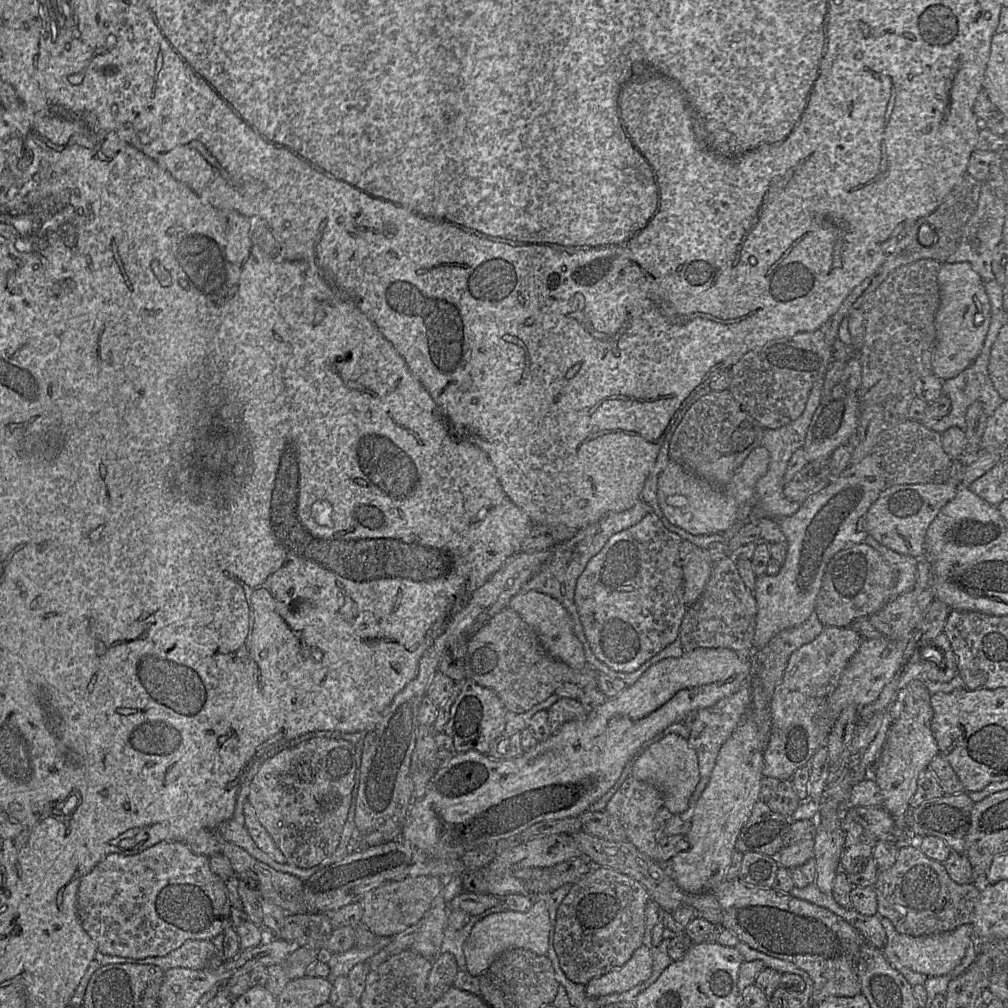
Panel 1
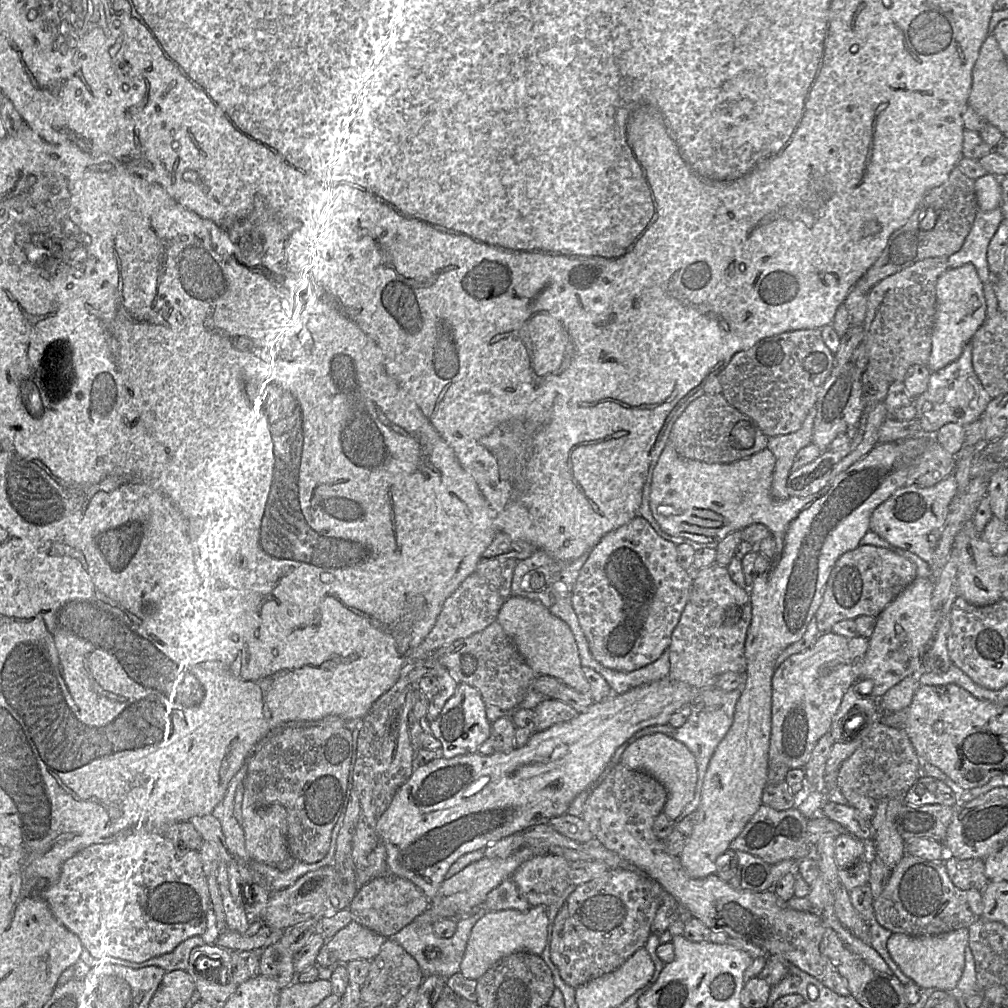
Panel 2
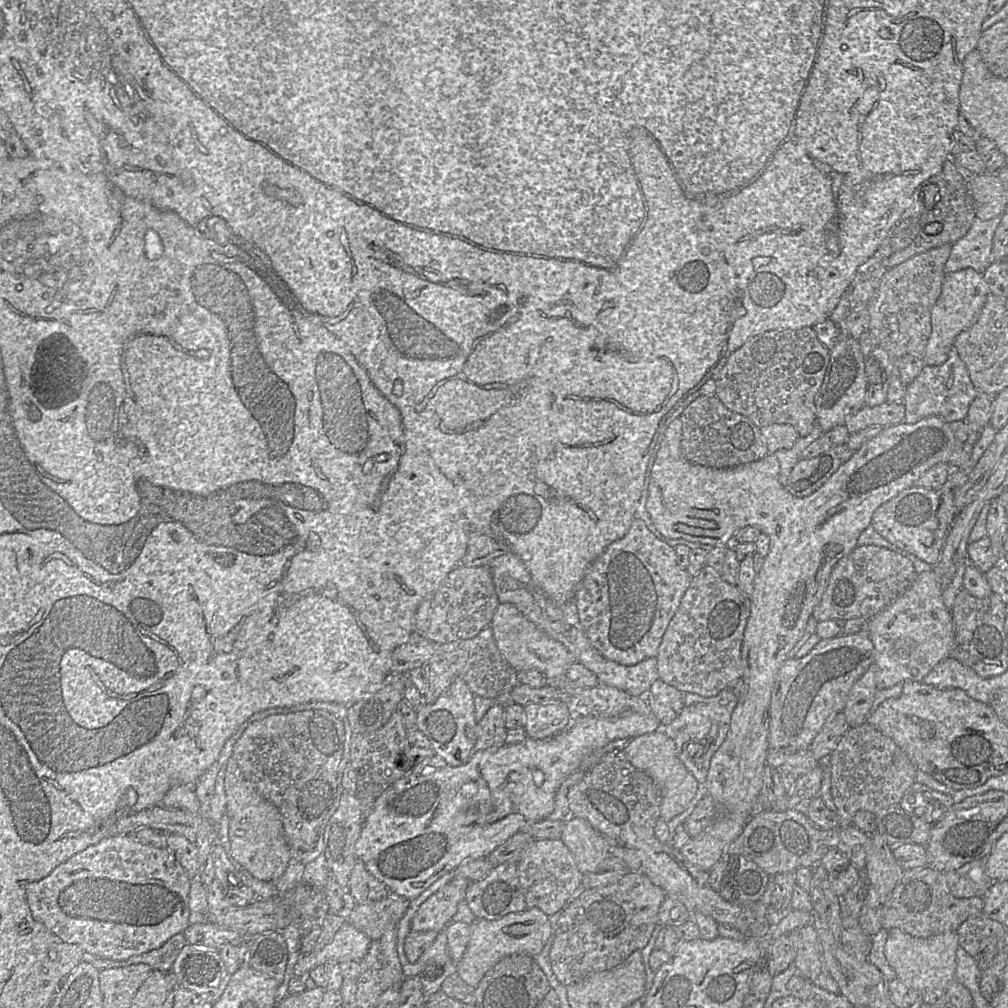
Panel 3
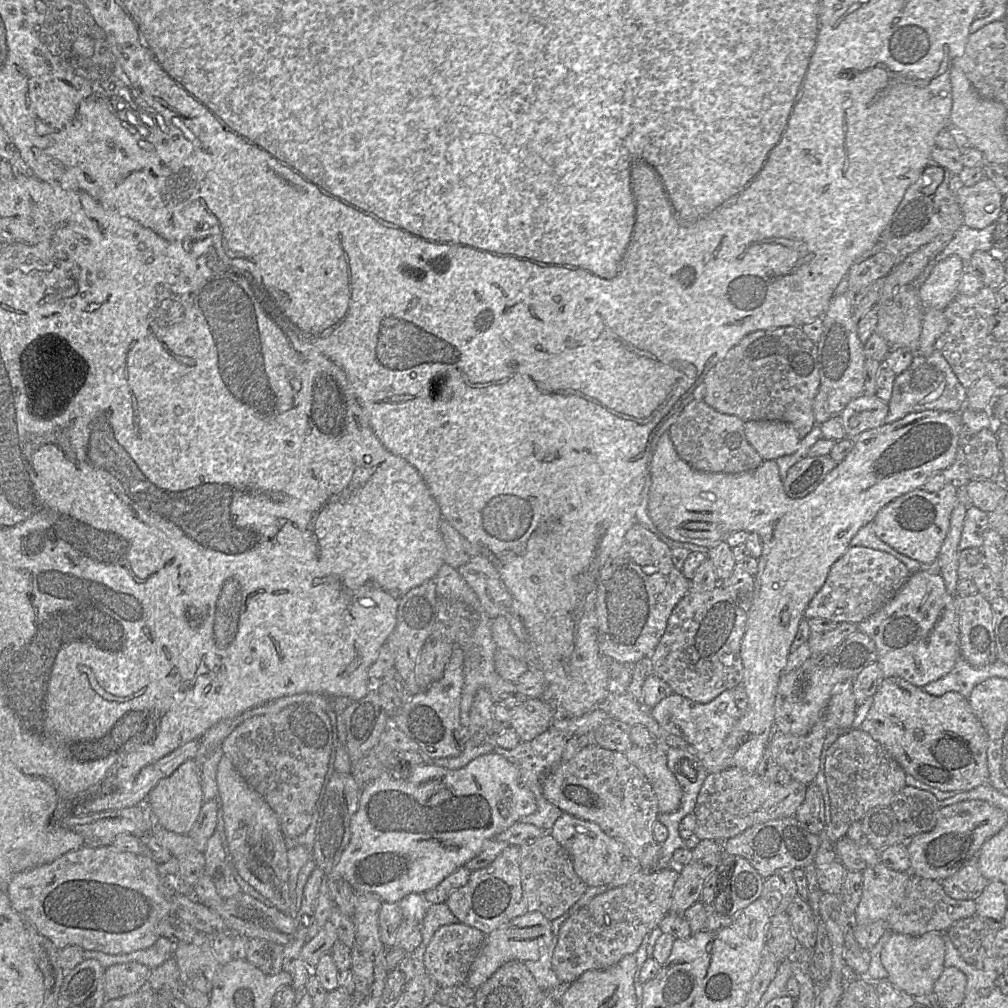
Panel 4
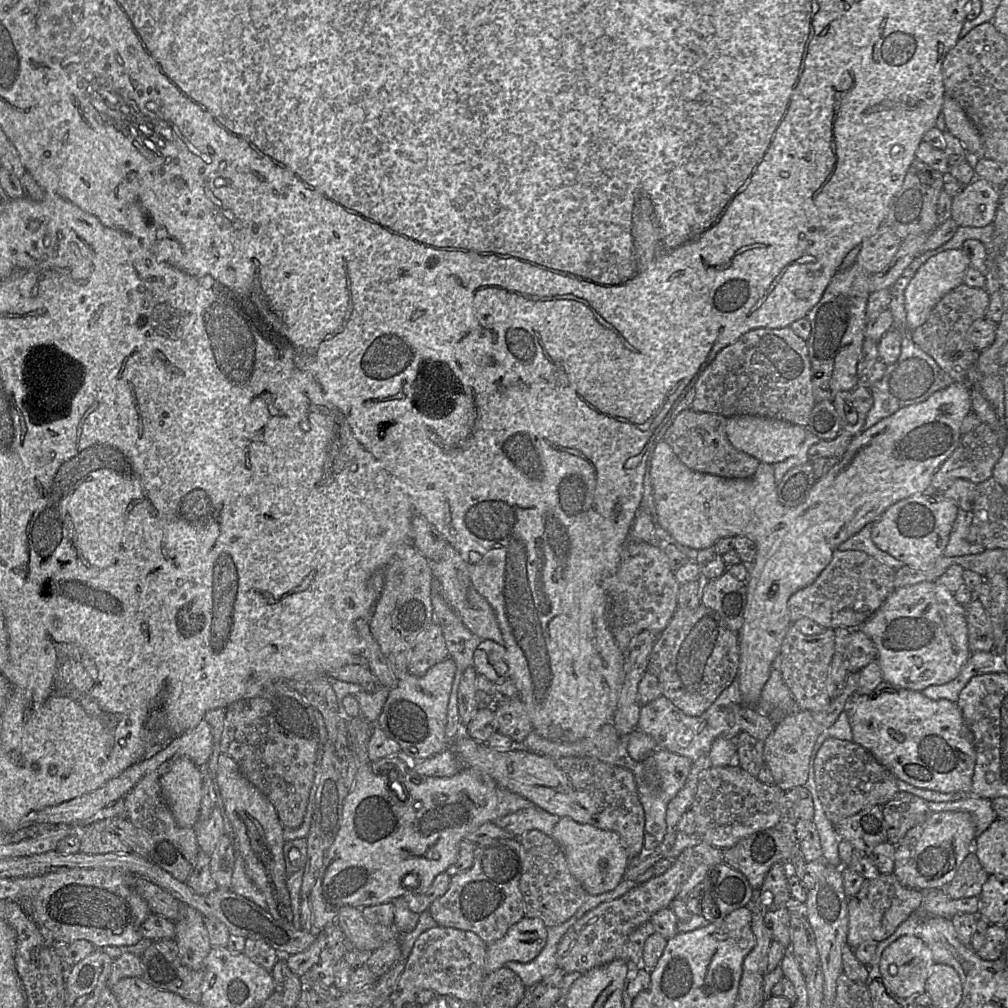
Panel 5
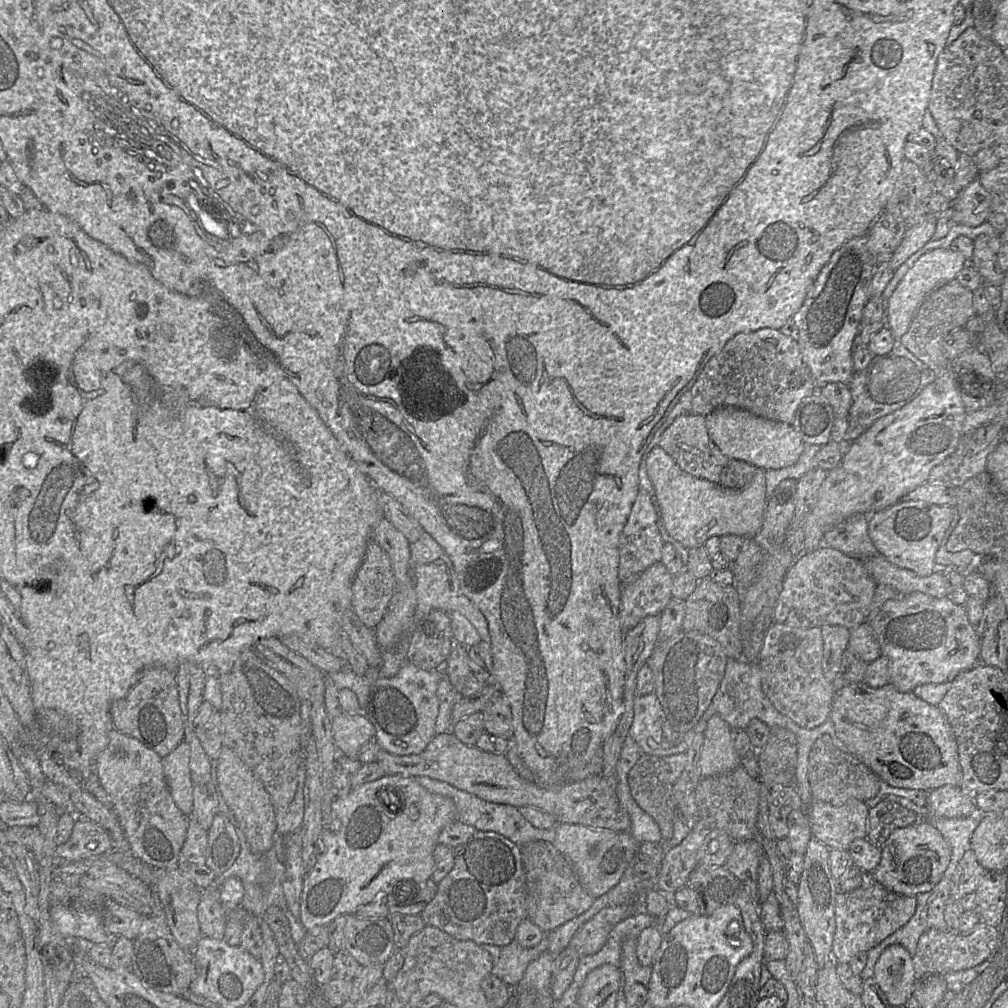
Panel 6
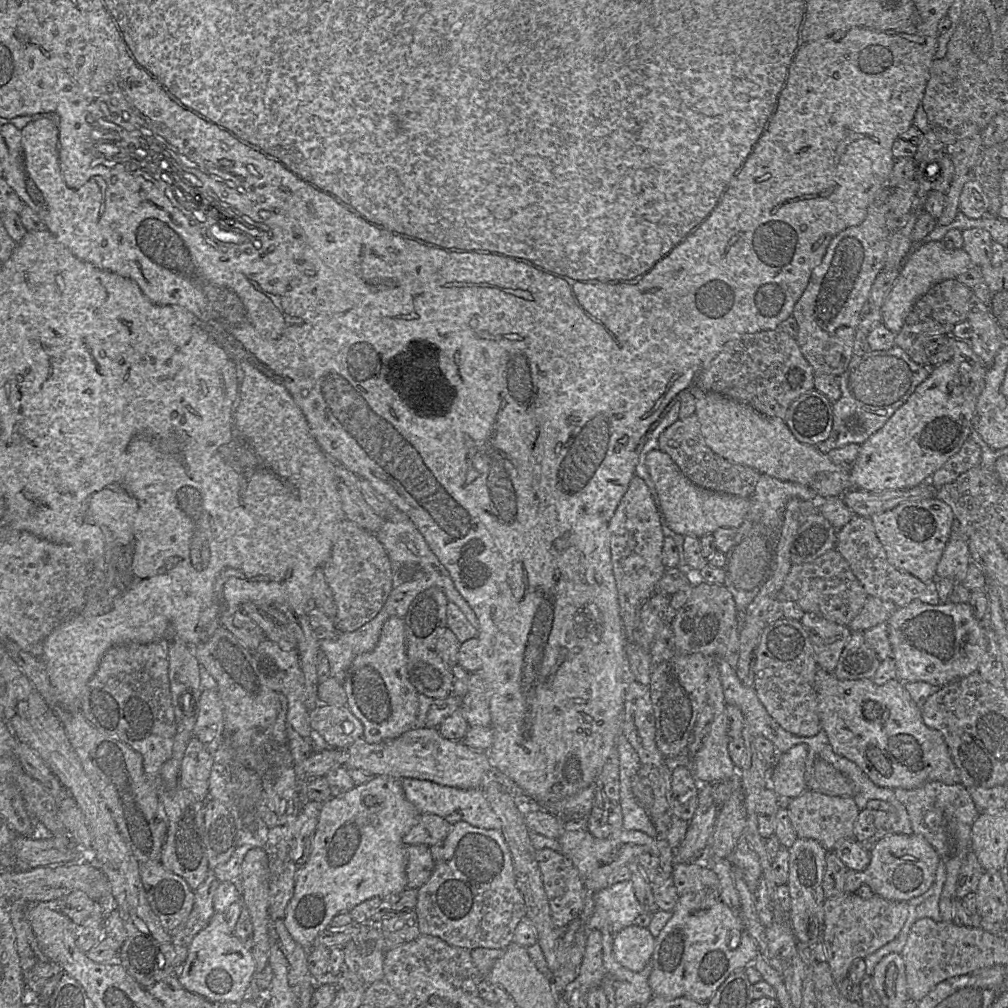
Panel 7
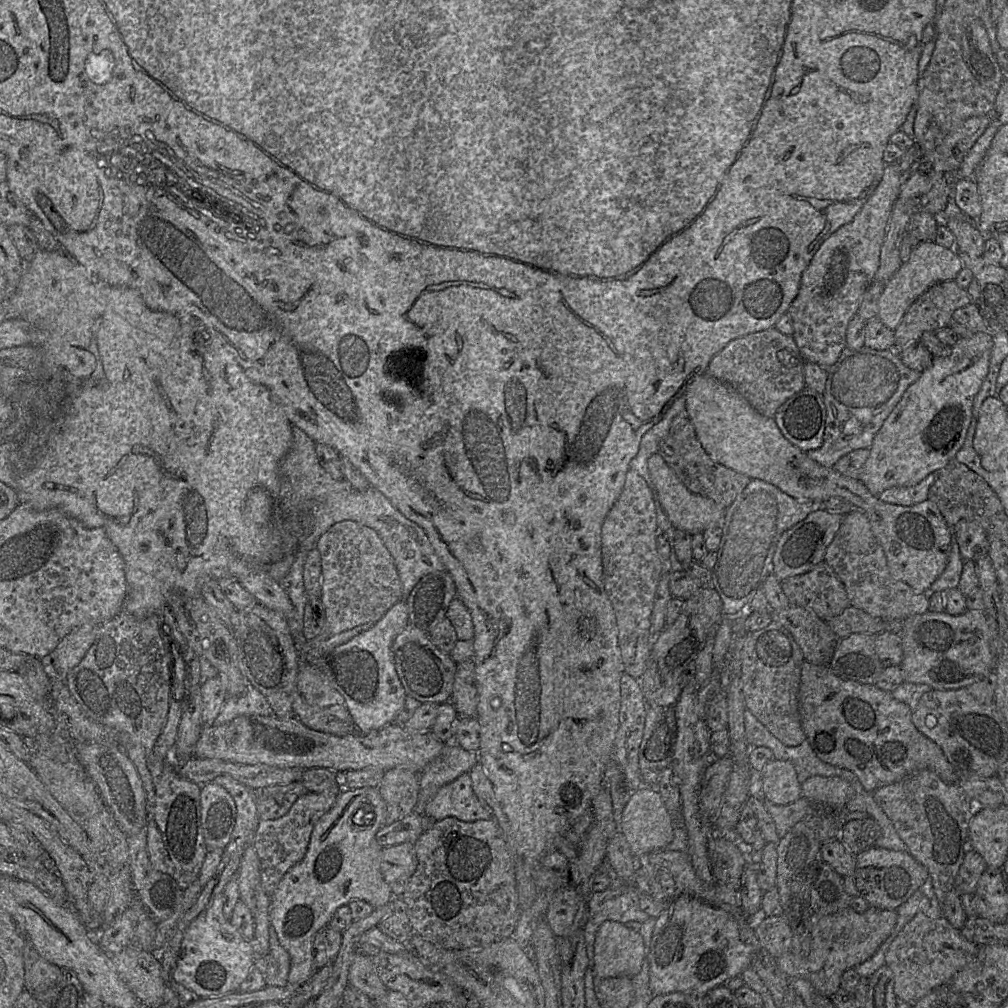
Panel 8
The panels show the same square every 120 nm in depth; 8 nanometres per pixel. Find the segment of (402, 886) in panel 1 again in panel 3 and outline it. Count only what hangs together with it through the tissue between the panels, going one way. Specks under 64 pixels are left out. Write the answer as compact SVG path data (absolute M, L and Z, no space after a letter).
M390 891L389 895L381 900L356 904L347 921L359 931L365 933L371 940L380 940L387 928L396 926L399 923L409 904L409 899Z

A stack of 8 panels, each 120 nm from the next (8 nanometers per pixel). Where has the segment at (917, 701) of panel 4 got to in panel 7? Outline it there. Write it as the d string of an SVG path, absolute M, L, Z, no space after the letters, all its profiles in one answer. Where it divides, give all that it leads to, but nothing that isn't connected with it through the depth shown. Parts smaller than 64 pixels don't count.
M819 667L815 674L814 689L821 729L826 733L833 752L855 763L878 787L914 789L931 781L946 785L960 782L958 770L942 734L925 725L921 709L899 679L890 680L883 685L877 685L870 679L840 680L834 673Z

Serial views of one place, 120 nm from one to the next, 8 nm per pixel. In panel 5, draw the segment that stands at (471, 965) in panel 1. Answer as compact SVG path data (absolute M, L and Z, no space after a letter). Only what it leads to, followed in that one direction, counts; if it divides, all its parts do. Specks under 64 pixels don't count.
M523 917L499 940L488 944L485 960L486 976L507 962L527 963L544 948L548 928L539 918Z

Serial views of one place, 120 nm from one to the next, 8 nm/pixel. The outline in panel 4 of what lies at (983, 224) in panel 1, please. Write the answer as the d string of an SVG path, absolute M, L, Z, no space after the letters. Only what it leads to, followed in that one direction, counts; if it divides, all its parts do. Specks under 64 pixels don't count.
M996 222L983 229L972 229L961 226L955 233L953 240L937 255L936 264L950 255L957 255L964 263L964 270L968 268L971 256L976 251L994 253L994 231Z

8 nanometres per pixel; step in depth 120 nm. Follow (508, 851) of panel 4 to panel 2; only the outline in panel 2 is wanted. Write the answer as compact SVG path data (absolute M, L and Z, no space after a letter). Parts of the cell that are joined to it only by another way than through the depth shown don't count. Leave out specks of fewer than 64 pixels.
M512 877L491 890L481 906L487 912L517 910L527 912L532 908L520 892Z

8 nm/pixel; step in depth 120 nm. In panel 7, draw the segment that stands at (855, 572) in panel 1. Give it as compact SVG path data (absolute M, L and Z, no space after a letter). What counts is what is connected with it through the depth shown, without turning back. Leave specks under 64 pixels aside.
M833 548L812 562L792 565L779 598L767 612L766 623L770 625L783 618L781 600L787 599L795 602L805 613L820 615L829 621L848 626L859 614L868 597L847 561Z

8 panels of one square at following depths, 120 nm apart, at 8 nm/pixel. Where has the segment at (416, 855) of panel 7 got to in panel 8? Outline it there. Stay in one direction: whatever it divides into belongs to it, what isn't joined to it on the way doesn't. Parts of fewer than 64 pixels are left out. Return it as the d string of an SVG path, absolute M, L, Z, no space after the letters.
M404 842L383 847L380 870L393 895L402 895L404 893L416 867L417 857L413 843Z

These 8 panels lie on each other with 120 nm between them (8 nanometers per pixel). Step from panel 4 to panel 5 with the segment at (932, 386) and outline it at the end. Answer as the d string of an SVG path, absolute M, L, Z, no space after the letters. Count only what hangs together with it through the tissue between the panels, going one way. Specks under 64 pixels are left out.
M904 332L901 333L901 336L899 358L894 363L887 365L883 377L869 387L873 405L866 416L864 430L871 428L903 407L925 401L936 391L944 389L954 382L931 356L911 340L910 333Z

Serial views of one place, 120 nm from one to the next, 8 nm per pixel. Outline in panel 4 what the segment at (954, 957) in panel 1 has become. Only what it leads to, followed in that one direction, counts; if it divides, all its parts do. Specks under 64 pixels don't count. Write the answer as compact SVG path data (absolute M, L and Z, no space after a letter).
M931 931L921 936L893 932L881 951L881 963L888 979L911 996L930 993L944 969L944 933Z

